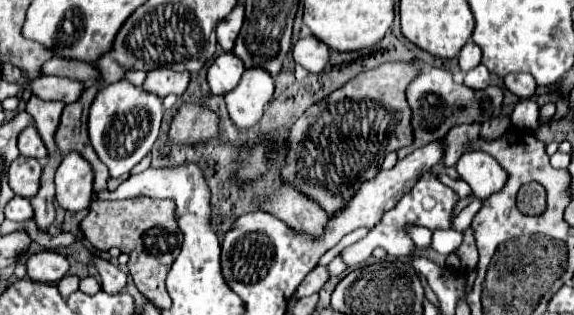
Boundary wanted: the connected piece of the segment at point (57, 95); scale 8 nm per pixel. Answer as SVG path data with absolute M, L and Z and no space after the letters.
M40 77L30 83L30 89L34 95L46 99L46 101L62 101L62 103L74 103L84 93L84 83L68 77Z

